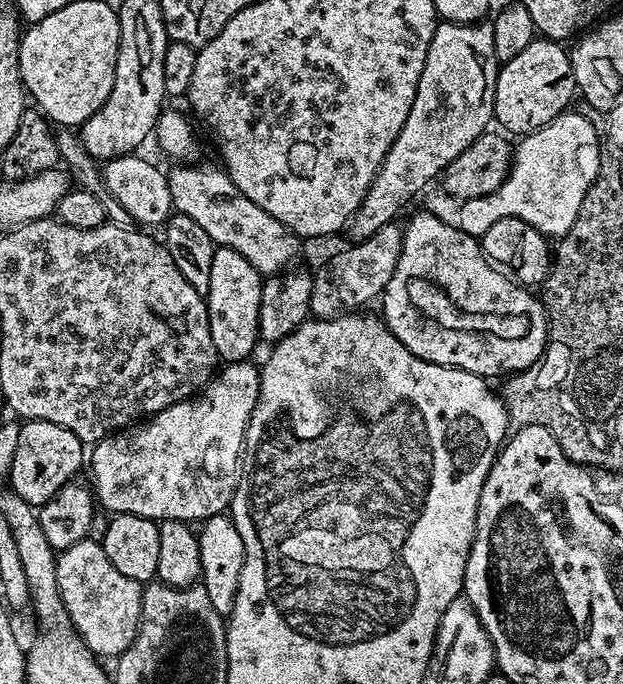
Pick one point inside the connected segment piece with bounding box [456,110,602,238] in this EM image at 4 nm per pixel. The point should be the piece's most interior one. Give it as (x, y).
(552, 168)

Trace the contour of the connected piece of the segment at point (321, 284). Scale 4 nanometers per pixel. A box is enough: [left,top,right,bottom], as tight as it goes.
[311,223,404,319]

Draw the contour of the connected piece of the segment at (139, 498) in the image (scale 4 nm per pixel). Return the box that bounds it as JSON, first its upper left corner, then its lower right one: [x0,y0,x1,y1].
[90,362,260,522]

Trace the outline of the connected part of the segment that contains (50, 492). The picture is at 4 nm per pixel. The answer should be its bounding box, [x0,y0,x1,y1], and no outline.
[10,420,86,506]

